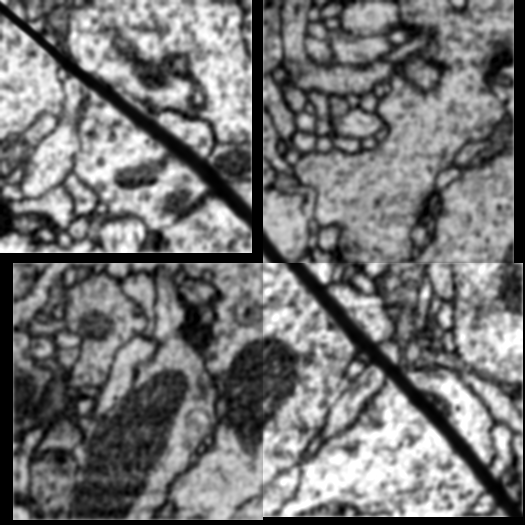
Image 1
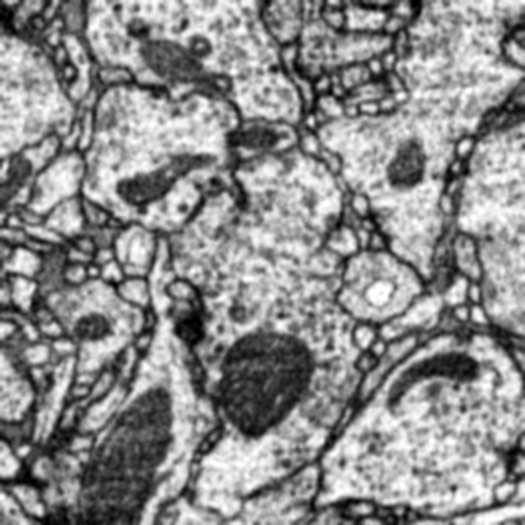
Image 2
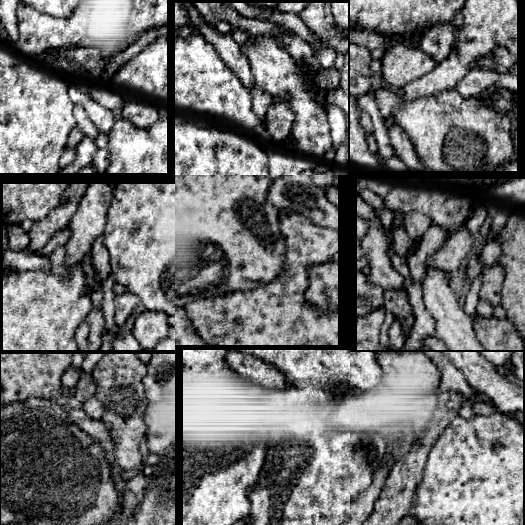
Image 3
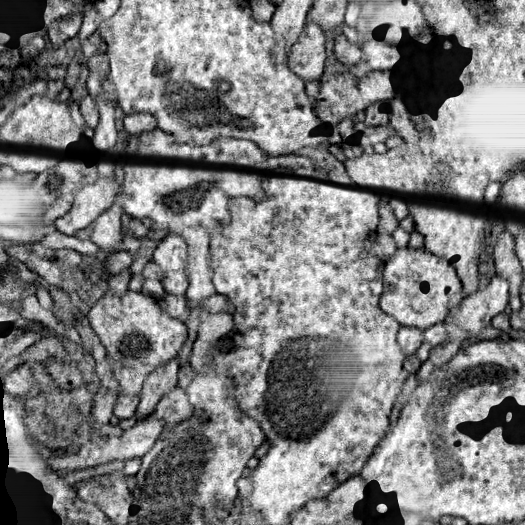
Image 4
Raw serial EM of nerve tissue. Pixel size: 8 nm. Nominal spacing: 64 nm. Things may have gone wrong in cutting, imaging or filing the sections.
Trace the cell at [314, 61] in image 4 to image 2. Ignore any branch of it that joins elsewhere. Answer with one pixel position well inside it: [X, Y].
[282, 17]

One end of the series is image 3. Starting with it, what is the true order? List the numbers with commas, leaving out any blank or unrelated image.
3, 1, 2, 4

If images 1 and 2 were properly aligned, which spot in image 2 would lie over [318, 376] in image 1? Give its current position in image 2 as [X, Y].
[328, 376]

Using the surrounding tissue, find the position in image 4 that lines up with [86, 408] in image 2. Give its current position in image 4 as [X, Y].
[131, 431]

